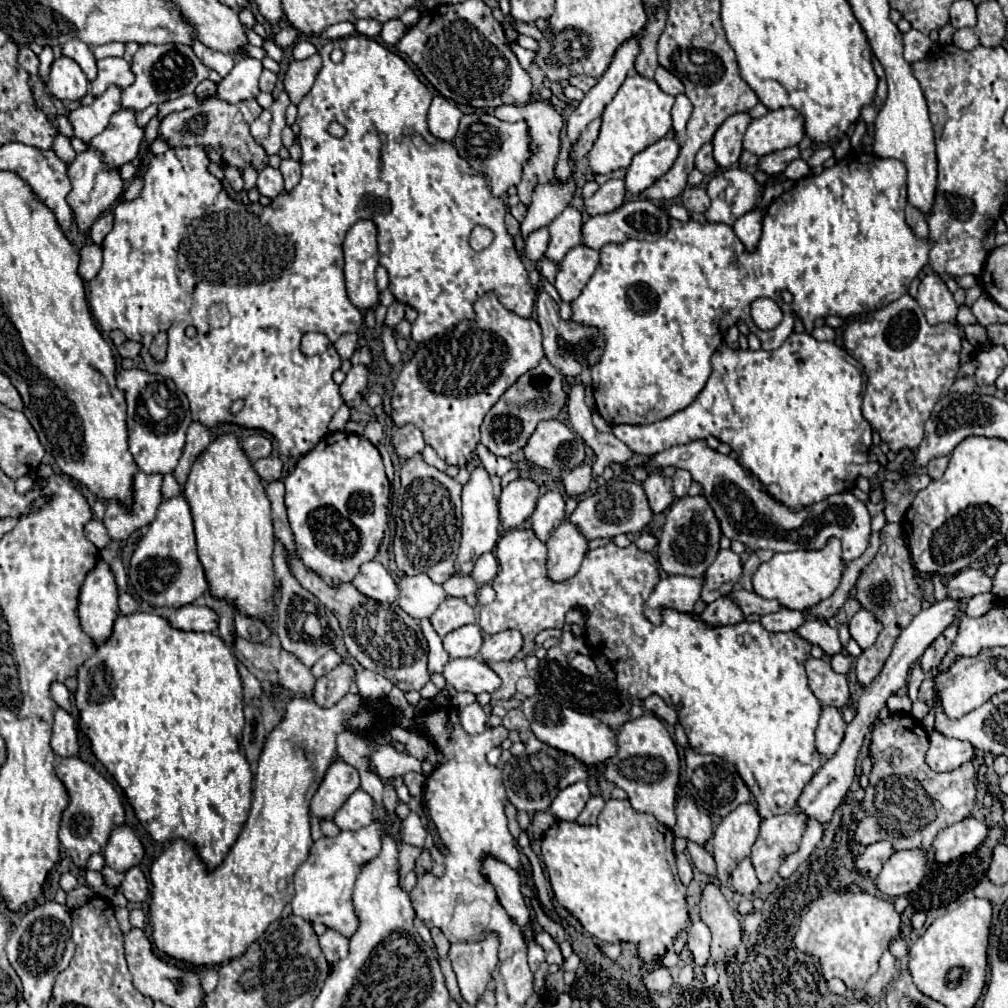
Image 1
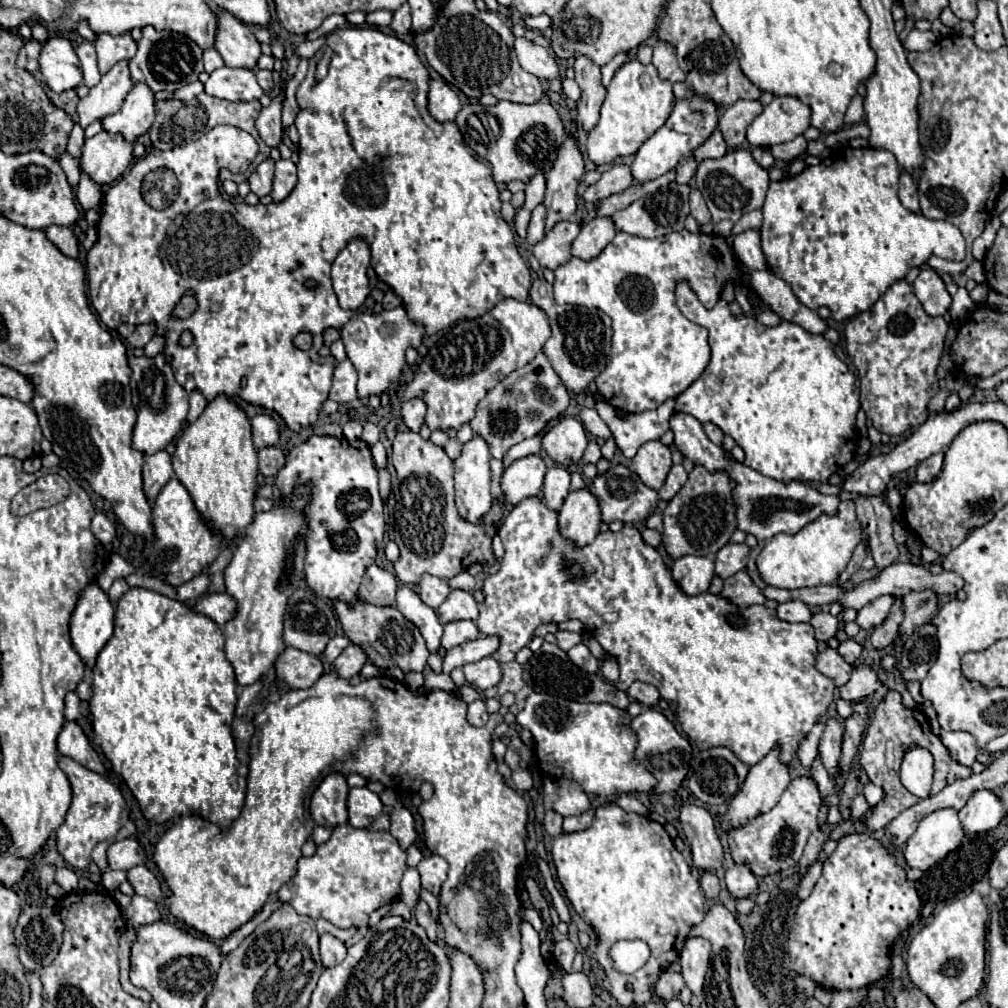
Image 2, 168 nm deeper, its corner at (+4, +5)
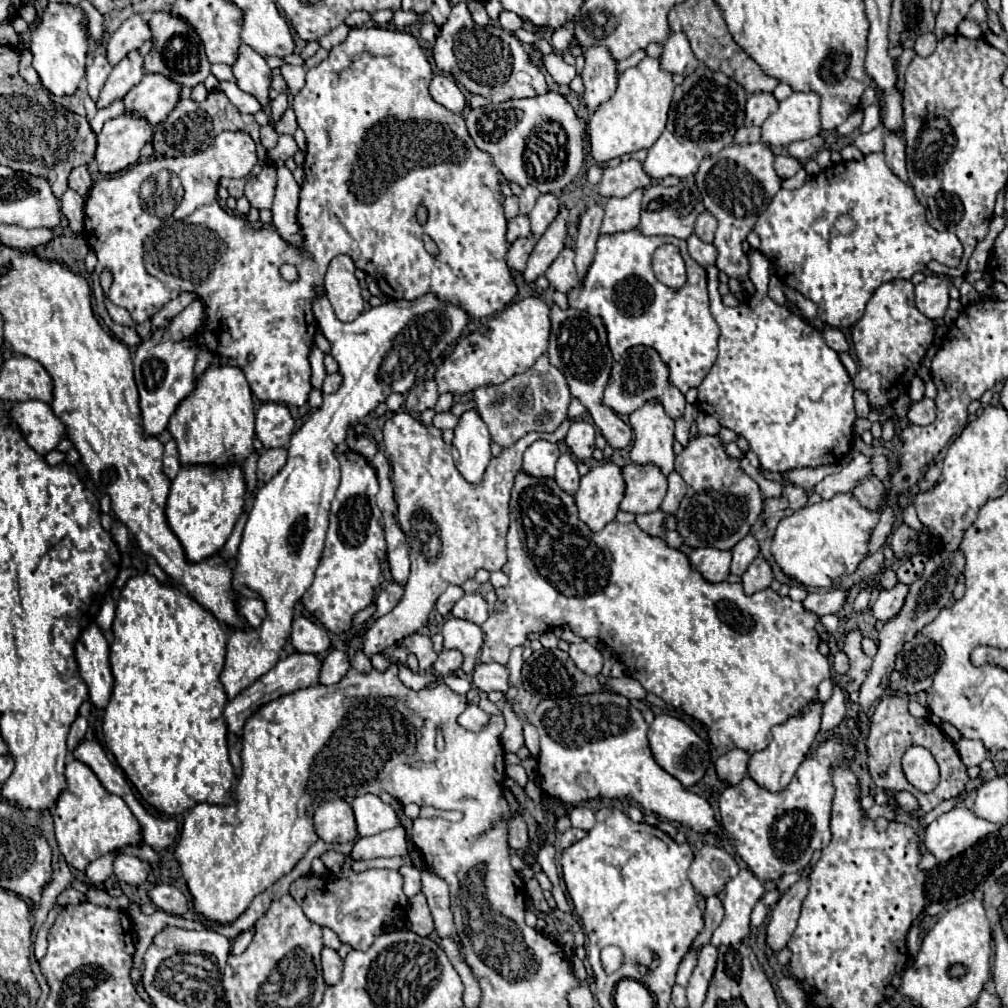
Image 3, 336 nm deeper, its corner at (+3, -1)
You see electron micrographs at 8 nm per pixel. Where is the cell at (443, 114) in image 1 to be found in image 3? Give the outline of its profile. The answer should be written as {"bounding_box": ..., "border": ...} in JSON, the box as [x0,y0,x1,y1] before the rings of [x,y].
{"bounding_box":[429,75,465,113],"border":[[[435,75],[431,85],[429,85],[431,97],[443,105],[447,111],[451,113],[461,113],[465,107],[465,97],[461,93],[461,89],[457,87],[455,79],[449,75]]]}

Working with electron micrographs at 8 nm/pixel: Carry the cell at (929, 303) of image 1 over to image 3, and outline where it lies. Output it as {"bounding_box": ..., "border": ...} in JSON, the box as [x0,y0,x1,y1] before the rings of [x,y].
{"bounding_box":[915,275,949,319],"border":[[[927,275],[925,281],[921,281],[915,287],[915,301],[917,309],[927,315],[929,319],[941,319],[947,311],[949,303],[949,289],[947,283],[937,275]]]}

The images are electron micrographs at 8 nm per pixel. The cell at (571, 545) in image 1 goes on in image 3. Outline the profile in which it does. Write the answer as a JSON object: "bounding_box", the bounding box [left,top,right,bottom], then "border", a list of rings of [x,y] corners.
{"bounding_box":[575,461,623,531],"border":[[[603,461],[599,467],[593,467],[585,477],[581,477],[579,491],[575,493],[579,519],[591,531],[601,531],[615,519],[623,487],[621,467],[611,461]]]}

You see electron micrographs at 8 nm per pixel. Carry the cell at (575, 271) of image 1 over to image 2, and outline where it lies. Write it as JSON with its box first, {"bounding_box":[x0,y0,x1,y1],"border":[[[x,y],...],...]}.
{"bounding_box":[572,217,616,259],"border":[[[610,217],[592,219],[580,229],[580,235],[572,243],[572,255],[582,259],[596,257],[616,235],[616,227]]]}

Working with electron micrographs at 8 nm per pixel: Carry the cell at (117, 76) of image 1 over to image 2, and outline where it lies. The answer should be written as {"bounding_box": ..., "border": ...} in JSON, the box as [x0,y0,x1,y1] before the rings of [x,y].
{"bounding_box":[96,33,136,73],"border":[[[130,33],[124,35],[100,35],[96,39],[96,53],[100,71],[106,73],[114,63],[122,59],[132,59],[136,55],[136,41]]]}

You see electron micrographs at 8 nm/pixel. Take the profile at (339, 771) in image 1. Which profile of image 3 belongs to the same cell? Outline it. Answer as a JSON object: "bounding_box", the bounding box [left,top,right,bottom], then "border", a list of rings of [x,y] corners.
{"bounding_box":[315,801,357,843],"border":[[[325,801],[315,809],[315,831],[325,843],[345,843],[357,837],[353,809],[347,801]]]}

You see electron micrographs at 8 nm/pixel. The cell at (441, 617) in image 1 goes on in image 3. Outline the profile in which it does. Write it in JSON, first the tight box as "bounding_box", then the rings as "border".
{"bounding_box":[451,593,489,625],"border":[[[471,593],[471,595],[463,595],[451,609],[451,615],[457,619],[467,619],[475,625],[483,625],[489,617],[487,611],[487,601],[483,599],[483,595],[479,593]]]}

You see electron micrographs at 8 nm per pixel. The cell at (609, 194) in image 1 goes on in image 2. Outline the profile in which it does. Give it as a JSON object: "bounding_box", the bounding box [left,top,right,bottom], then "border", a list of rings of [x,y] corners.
{"bounding_box":[584,165,634,203],"border":[[[614,165],[610,171],[602,173],[600,181],[586,187],[584,191],[584,199],[590,203],[598,203],[600,199],[612,195],[612,193],[620,193],[624,189],[628,189],[634,183],[630,167],[628,165]]]}

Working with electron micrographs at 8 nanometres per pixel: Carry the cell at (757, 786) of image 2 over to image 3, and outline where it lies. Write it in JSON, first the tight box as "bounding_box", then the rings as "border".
{"bounding_box":[747,701,823,793],"border":[[[815,701],[811,707],[807,707],[803,717],[791,717],[789,721],[785,721],[781,725],[775,725],[771,729],[773,739],[767,745],[767,749],[763,749],[761,753],[753,753],[751,759],[749,759],[747,775],[759,787],[763,787],[763,789],[767,789],[771,793],[779,793],[779,791],[783,791],[789,785],[789,781],[793,779],[793,775],[799,769],[799,765],[805,761],[805,757],[807,757],[807,753],[809,753],[817,733],[819,733],[821,711],[823,711],[823,705],[819,701]]]}

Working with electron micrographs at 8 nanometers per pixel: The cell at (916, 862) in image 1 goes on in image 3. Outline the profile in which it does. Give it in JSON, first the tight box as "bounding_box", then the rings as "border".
{"bounding_box":[925,805,993,861],"border":[[[957,805],[927,825],[925,847],[937,861],[949,861],[993,831],[993,823],[981,821],[971,809]]]}

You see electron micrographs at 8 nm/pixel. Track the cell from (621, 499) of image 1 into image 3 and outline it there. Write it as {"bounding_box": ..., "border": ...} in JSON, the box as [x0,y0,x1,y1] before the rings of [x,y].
{"bounding_box":[619,463,667,515],"border":[[[629,463],[623,467],[621,475],[625,479],[625,491],[619,503],[619,511],[643,515],[661,507],[667,491],[667,479],[655,465]]]}

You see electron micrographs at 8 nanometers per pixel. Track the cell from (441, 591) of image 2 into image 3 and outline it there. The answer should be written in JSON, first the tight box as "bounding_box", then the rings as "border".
{"bounding_box":[435,585,463,615],"border":[[[449,585],[449,587],[445,589],[445,593],[437,599],[435,609],[437,609],[441,615],[449,615],[451,607],[453,607],[461,597],[463,597],[463,589],[461,589],[461,587],[455,587],[455,585]]]}

